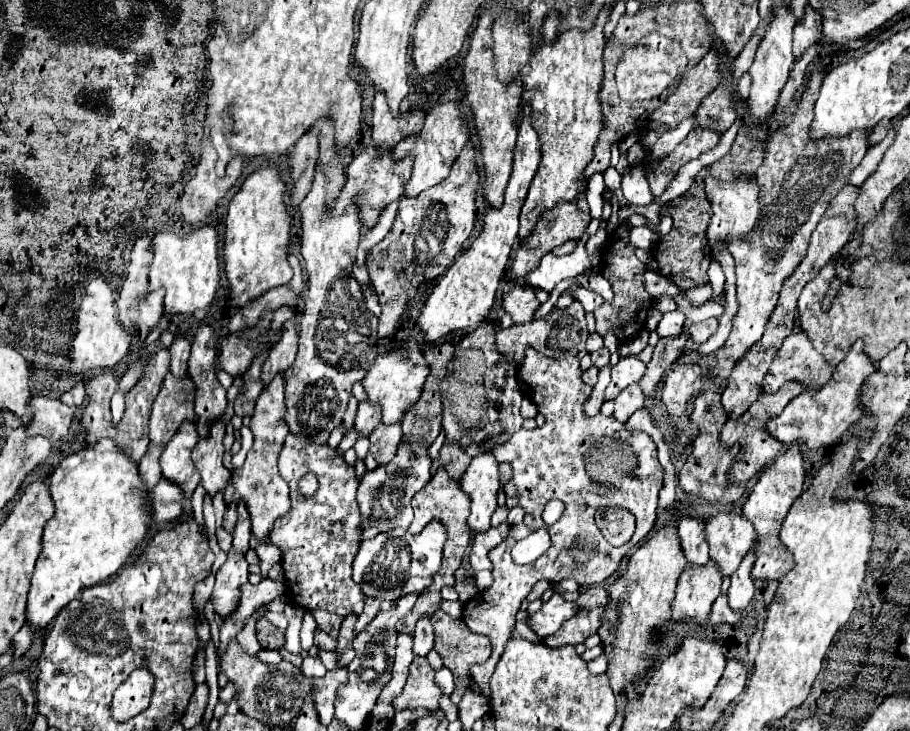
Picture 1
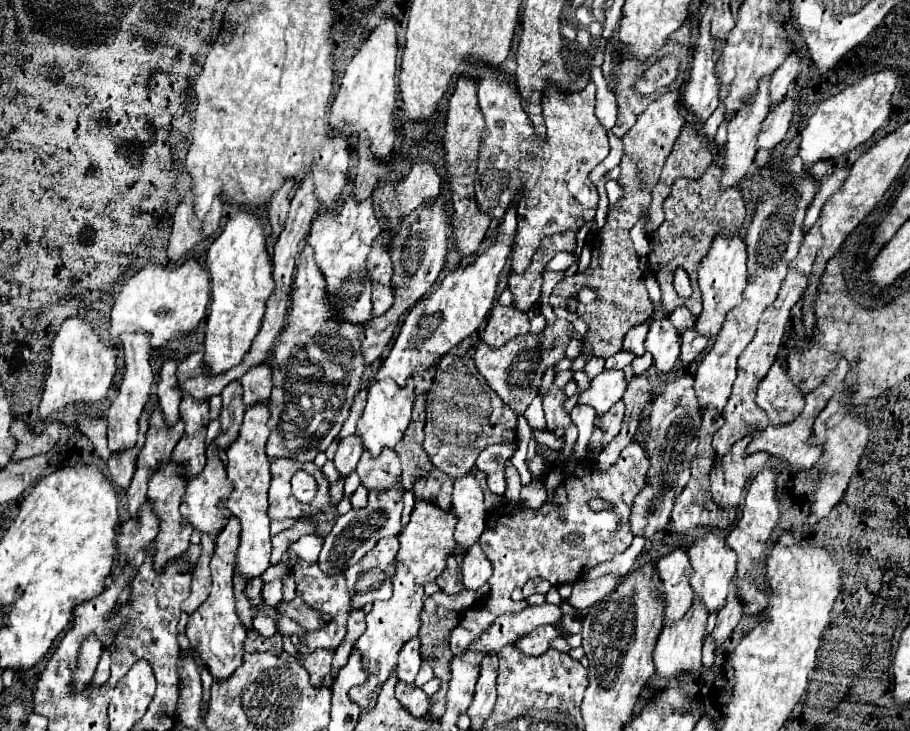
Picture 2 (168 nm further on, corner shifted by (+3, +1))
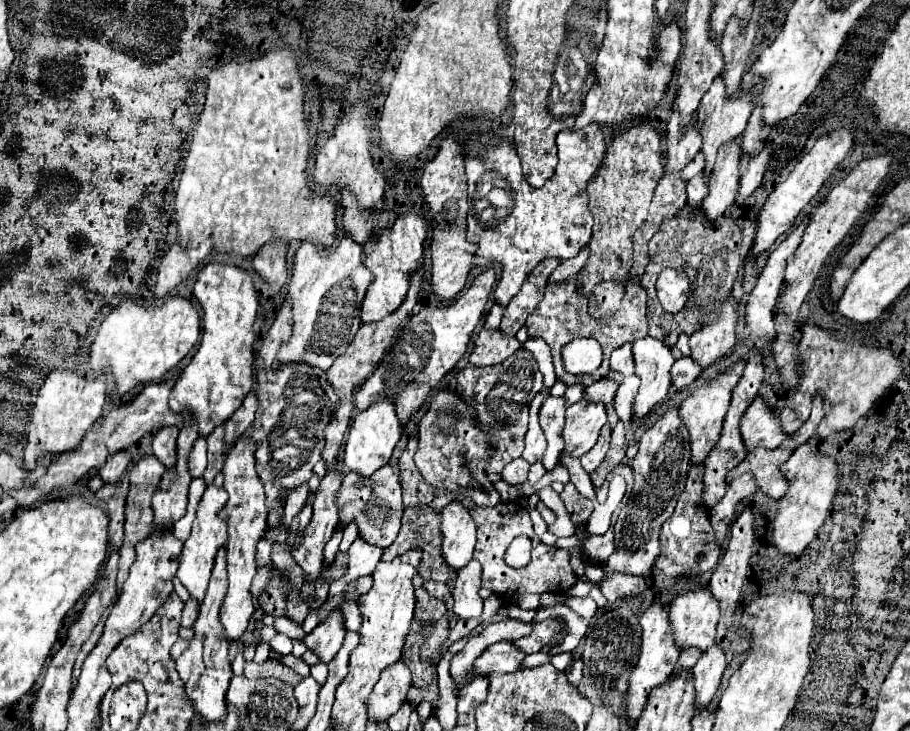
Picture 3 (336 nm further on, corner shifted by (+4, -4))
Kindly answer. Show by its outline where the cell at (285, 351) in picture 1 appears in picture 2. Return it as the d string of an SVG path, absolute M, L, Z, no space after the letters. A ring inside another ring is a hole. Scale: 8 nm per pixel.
M264 362L260 366L250 368L242 378L242 388L244 388L244 404L252 406L256 402L266 402L270 396L272 388L272 372L270 372L270 362Z

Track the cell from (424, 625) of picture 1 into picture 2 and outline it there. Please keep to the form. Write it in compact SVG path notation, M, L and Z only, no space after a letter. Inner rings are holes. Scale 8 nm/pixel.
M414 638L410 642L404 644L404 648L400 650L400 656L398 656L398 678L404 680L404 682L414 682L418 670L420 670L420 664L422 664L422 658L420 658L420 640Z

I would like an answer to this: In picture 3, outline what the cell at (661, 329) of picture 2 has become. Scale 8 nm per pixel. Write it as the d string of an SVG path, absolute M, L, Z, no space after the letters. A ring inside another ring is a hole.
M645 337L633 343L633 361L635 361L635 375L641 379L639 391L633 401L633 419L645 419L657 403L667 397L671 387L671 365L673 355L671 349L653 337Z

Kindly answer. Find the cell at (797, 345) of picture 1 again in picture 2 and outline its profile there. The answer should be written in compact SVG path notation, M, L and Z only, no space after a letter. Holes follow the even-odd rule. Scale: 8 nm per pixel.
M776 358L770 372L758 384L756 402L766 410L770 424L786 424L804 410L804 396L788 376L788 368Z

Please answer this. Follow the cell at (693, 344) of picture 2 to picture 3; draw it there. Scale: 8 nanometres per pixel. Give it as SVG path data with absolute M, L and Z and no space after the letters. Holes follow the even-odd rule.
M681 357L671 369L671 383L675 389L689 387L701 375L701 367L691 357Z

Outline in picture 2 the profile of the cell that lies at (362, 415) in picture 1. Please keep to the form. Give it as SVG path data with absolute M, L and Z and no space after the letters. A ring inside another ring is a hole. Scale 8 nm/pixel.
M352 434L344 440L340 440L338 452L334 456L334 464L340 472L340 476L348 476L356 468L360 456L362 456L362 444L358 444L358 436Z

